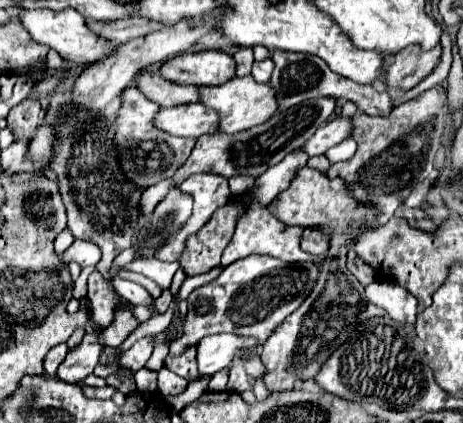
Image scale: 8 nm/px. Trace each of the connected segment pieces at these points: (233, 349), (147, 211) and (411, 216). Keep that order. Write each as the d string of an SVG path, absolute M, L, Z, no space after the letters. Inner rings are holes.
M214 334L198 342L198 370L200 374L216 374L230 368L234 358L244 358L250 350L258 352L256 338L236 334Z
M318 98L318 100L310 100L310 104L300 104L300 106L292 106L288 110L282 110L278 112L270 122L264 122L256 128L250 128L250 130L244 130L244 132L238 132L238 134L224 134L224 132L218 132L218 134L210 134L210 136L202 136L188 162L178 168L170 180L164 180L164 182L158 182L154 186L150 186L144 194L142 194L142 200L140 200L140 212L144 218L148 218L154 208L158 206L158 202L164 198L164 194L168 194L168 190L180 186L182 182L188 176L202 172L212 172L230 178L230 176L238 176L238 174L248 174L248 176L258 176L262 172L266 172L270 166L278 164L286 154L298 150L304 146L304 142L312 136L312 134L304 134L304 128L306 130L316 130L318 126L322 126L330 114L334 112L336 108L336 100L332 98Z
M420 208L406 210L404 216L408 218L408 224L410 224L410 226L414 226L414 228L418 228L418 230L424 230L424 232L428 232L428 234L434 234L436 228L438 228L436 222L434 222L424 210L420 210Z

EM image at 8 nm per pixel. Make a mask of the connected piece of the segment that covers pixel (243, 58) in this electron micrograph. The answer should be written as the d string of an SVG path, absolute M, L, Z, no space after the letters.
M248 48L248 50L238 50L238 52L234 54L234 60L236 60L236 76L248 76L250 70L252 70L252 62L254 62L252 48Z

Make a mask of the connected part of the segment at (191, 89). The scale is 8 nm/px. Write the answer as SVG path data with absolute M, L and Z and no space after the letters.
M142 72L136 80L136 86L162 108L200 102L198 86L176 86L174 82L164 80L160 72Z

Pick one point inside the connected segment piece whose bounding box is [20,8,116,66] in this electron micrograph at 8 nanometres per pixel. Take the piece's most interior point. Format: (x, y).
(65, 31)

